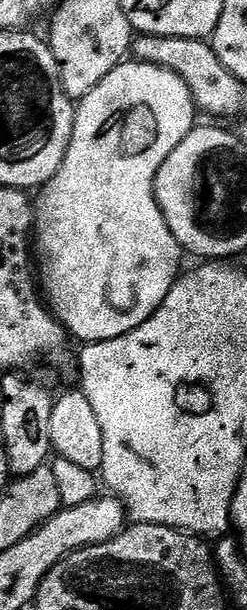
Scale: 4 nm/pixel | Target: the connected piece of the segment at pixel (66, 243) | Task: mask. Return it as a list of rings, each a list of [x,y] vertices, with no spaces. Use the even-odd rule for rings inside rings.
[[[125,62],[110,70],[110,74],[106,74],[106,78],[102,78],[102,82],[98,82],[98,86],[94,86],[94,90],[90,90],[90,94],[86,94],[83,100],[75,105],[75,109],[74,130],[70,146],[66,150],[66,158],[62,158],[58,174],[54,174],[54,178],[50,178],[50,182],[39,189],[37,196],[40,197],[35,197],[34,200],[34,256],[38,261],[38,284],[48,311],[56,317],[69,337],[76,339],[77,336],[84,344],[97,344],[110,338],[122,338],[122,334],[130,334],[130,330],[142,326],[142,322],[146,322],[146,318],[150,318],[150,314],[154,314],[154,310],[162,306],[177,276],[181,275],[182,249],[174,234],[170,234],[170,226],[166,226],[166,218],[156,201],[156,175],[162,162],[166,162],[166,158],[170,158],[176,147],[191,134],[197,123],[198,109],[186,82],[182,82],[178,74],[162,66],[139,62]]]

